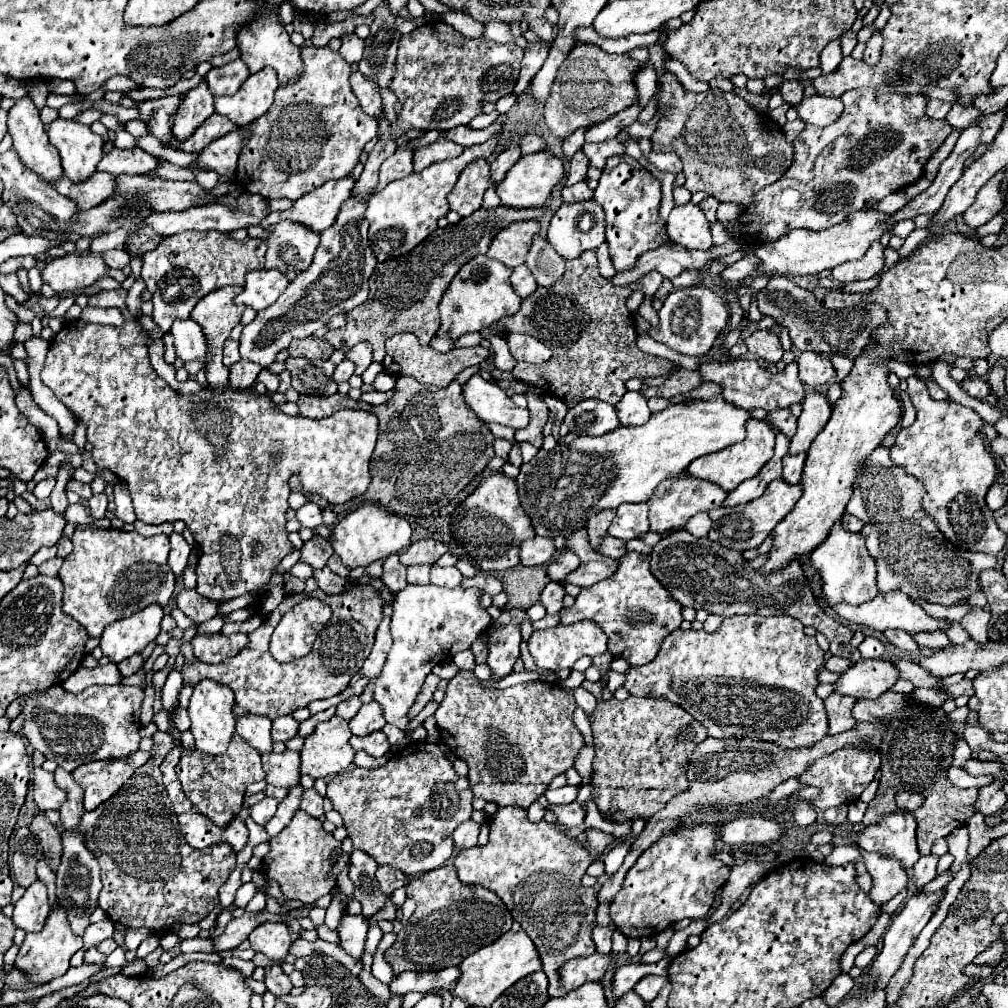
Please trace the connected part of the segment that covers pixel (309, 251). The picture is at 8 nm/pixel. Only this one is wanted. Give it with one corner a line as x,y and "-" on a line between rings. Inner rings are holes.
281,221
271,229
253,225
247,231
249,237
259,237
267,245
265,269
279,269
289,281
311,265
319,245
319,233
297,221

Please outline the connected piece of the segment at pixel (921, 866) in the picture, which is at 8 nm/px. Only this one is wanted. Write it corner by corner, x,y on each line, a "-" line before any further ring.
933,853
921,855
921,859
913,867
913,879
915,879
915,885
919,889
923,885
927,885
931,879
935,879
935,875
937,875
937,863
939,863
939,855
933,855

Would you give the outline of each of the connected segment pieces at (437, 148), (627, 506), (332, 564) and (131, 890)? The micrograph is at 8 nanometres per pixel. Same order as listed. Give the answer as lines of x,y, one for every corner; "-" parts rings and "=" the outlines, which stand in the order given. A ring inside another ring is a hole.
439,139
437,143
431,143
427,147
421,147
415,151
415,171
423,171
425,167
433,165
433,163
439,163
439,161
445,161
445,159
453,159
457,155
463,153
463,147
453,143
453,141
447,141
447,139
=
623,503
616,509
615,519
611,521
611,527
607,533
623,541
635,539
641,533
647,533
649,529
647,515
649,515
647,503
=
333,555
333,557
329,559
327,567
329,567
335,575
339,575
339,577
349,577
349,573
351,573
351,569
347,569
347,567
341,563
341,559
339,559
337,555
=
157,731
153,741
151,759
111,799
93,811
85,811
79,829
85,835
85,847
97,857
101,867
103,889
97,903
107,917
125,927
165,931
177,919
197,923
213,911
219,903
217,889
235,869
235,851
227,843
195,849
181,837
175,811
159,775
161,761
177,741
163,731

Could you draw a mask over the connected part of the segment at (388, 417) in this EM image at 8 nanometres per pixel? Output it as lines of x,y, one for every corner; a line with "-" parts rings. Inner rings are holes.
399,377
395,383
393,397
379,405
365,405
349,399
347,395
299,395
297,399
301,417
329,417
343,407
365,409
379,419
379,439
369,461
371,485
355,501
334,505
336,514
350,512
351,505
381,503
391,513
399,515
431,515
433,511
447,505
485,465
493,459
493,435
487,425
473,417
461,401
461,385
453,381
445,389
421,385
413,377

